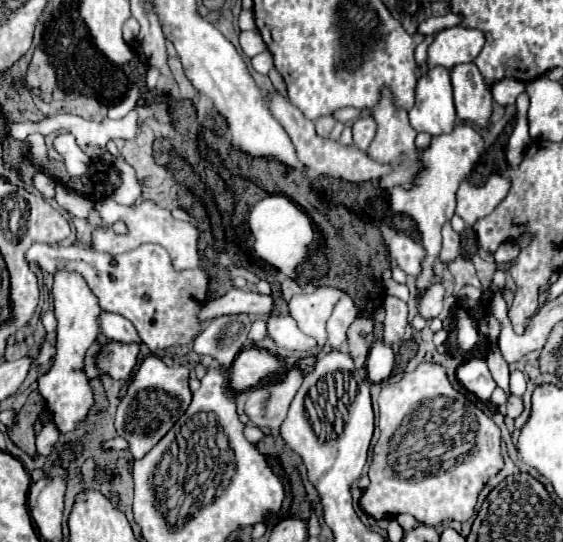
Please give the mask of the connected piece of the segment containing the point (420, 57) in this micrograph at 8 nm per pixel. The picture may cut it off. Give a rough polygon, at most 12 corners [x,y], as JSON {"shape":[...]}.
{"shape":[[434,34],[426,36],[415,49],[415,61],[419,67],[426,63],[427,47]]}

